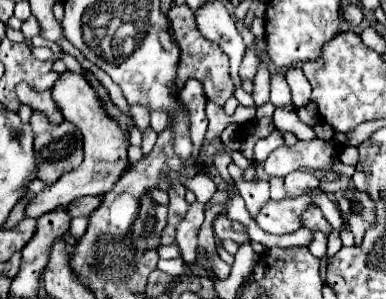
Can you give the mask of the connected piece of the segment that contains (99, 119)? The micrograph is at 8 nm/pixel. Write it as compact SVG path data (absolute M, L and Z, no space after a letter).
M72 70L62 72L60 80L56 80L56 84L52 86L52 98L54 98L54 104L60 106L64 120L68 120L70 124L74 124L80 130L82 140L84 140L84 160L74 172L66 172L56 184L46 186L42 192L38 192L28 202L26 206L28 218L38 218L38 216L52 212L52 208L68 206L72 200L80 196L106 194L118 182L118 178L122 176L128 164L128 154L126 154L128 140L122 136L118 124L104 114L104 110L100 108L100 100L96 98L96 92L90 88L90 84L80 74Z

